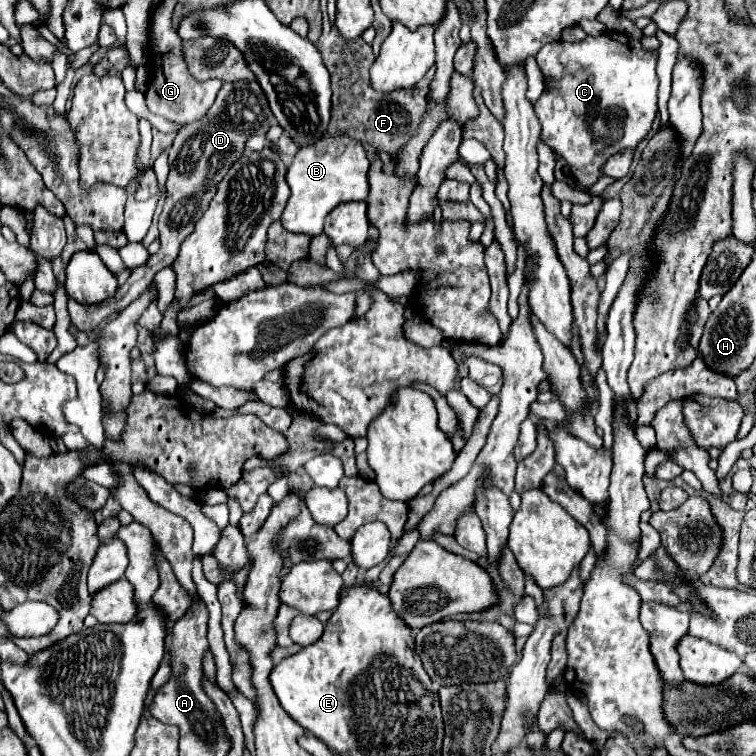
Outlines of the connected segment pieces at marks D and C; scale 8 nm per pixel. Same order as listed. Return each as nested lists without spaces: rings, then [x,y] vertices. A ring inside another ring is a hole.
[[[257,81],[223,83],[207,115],[201,121],[195,121],[183,127],[169,149],[171,171],[165,183],[167,199],[163,205],[163,213],[159,217],[161,249],[155,255],[151,255],[151,259],[143,267],[133,269],[125,285],[121,285],[111,299],[105,299],[103,303],[97,303],[97,305],[79,305],[73,299],[69,299],[69,315],[71,315],[71,321],[79,327],[79,331],[93,329],[113,311],[125,309],[131,301],[135,301],[141,293],[145,293],[145,289],[151,285],[153,275],[159,269],[171,265],[177,259],[179,245],[193,231],[193,225],[197,223],[197,219],[207,211],[219,179],[223,179],[231,163],[239,159],[239,155],[245,149],[245,141],[251,135],[265,135],[273,121],[275,117],[271,115],[267,97]]]
[[[607,31],[599,37],[585,37],[583,41],[575,43],[547,43],[537,53],[537,63],[545,77],[545,91],[535,101],[535,115],[543,127],[541,141],[567,161],[571,177],[581,187],[581,191],[587,191],[603,175],[603,165],[613,153],[637,145],[649,133],[657,115],[657,53],[647,53],[641,47],[641,41],[629,35]]]

